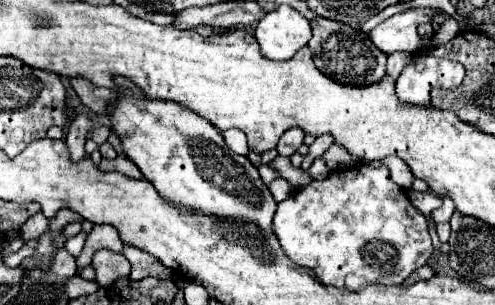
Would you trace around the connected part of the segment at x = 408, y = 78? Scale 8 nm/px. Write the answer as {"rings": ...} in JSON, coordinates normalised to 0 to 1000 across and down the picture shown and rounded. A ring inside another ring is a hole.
{"rings":[[[871,177],[830,197],[802,256],[802,315],[822,341],[867,341],[871,289],[915,295],[939,256],[939,223],[927,203],[903,190],[879,190]]]}

